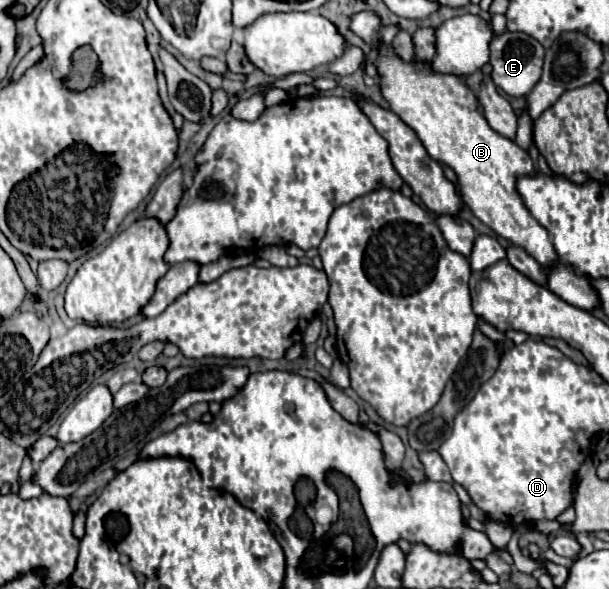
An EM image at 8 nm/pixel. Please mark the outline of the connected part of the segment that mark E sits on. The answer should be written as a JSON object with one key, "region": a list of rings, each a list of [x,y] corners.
{"region":[[[504,31],[490,41],[492,81],[496,87],[504,89],[504,93],[512,97],[526,97],[532,91],[532,87],[538,83],[542,75],[542,63],[544,63],[544,47],[530,35]]]}

